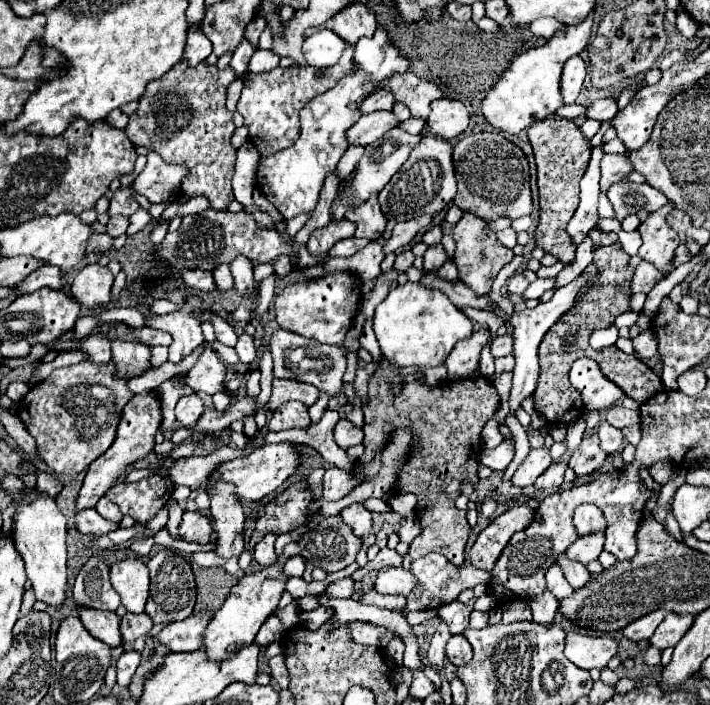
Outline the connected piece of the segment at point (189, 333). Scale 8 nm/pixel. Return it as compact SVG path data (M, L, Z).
M188 295L186 303L182 305L180 311L176 313L168 313L168 315L154 315L144 303L136 303L136 309L142 313L142 315L148 315L146 317L146 325L150 327L156 327L156 329L162 329L162 331L168 331L174 341L172 345L168 347L168 361L172 363L178 363L184 355L192 353L202 341L202 297L198 295Z

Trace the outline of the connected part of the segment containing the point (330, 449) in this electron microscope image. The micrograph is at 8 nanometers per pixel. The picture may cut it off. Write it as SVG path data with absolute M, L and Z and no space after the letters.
M328 409L318 425L310 425L308 429L298 429L298 431L296 429L278 431L278 433L268 431L264 435L264 443L284 443L284 441L306 443L306 445L312 445L330 465L340 467L342 471L352 471L354 459L346 451L342 451L332 437L332 431L334 431L332 427L338 423L338 419L340 419L340 413Z

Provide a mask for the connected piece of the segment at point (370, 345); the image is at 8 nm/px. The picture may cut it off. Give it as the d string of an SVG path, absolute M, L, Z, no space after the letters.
M366 321L364 323L364 331L360 335L360 347L366 349L372 355L372 361L380 361L382 359L382 353L380 353L378 341L376 341L376 335L372 331L372 321Z

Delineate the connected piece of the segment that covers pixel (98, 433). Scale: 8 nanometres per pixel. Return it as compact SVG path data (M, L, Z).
M78 363L56 369L48 379L30 387L28 395L18 401L18 417L36 439L40 459L56 475L76 477L98 459L114 441L122 407L134 393L126 387L126 379L114 375L114 365L96 367L94 363Z

